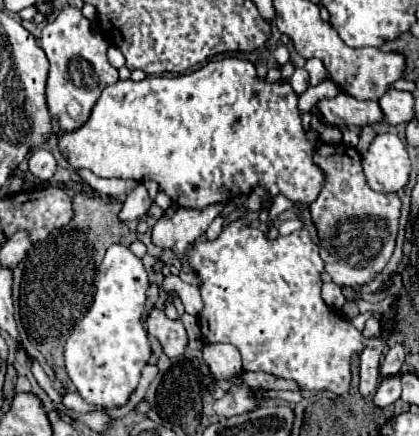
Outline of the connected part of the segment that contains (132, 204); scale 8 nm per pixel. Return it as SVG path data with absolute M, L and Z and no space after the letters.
M138 185L124 201L124 207L120 211L120 219L122 221L138 221L140 217L144 217L150 209L154 201L148 197L148 191L144 189L144 185Z

